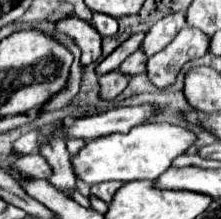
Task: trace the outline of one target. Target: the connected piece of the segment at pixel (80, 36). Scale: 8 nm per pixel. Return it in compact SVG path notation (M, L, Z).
M62 18L56 24L58 32L68 34L82 50L82 66L96 62L102 54L102 38L88 22L80 22L78 18Z

